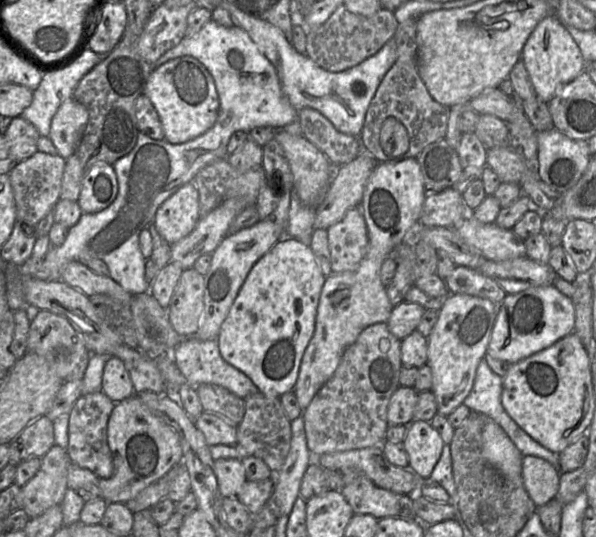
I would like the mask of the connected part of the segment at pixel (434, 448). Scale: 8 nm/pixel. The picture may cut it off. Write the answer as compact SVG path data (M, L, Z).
M414 420L402 442L408 454L408 466L420 477L430 477L445 444L440 433L429 421Z

